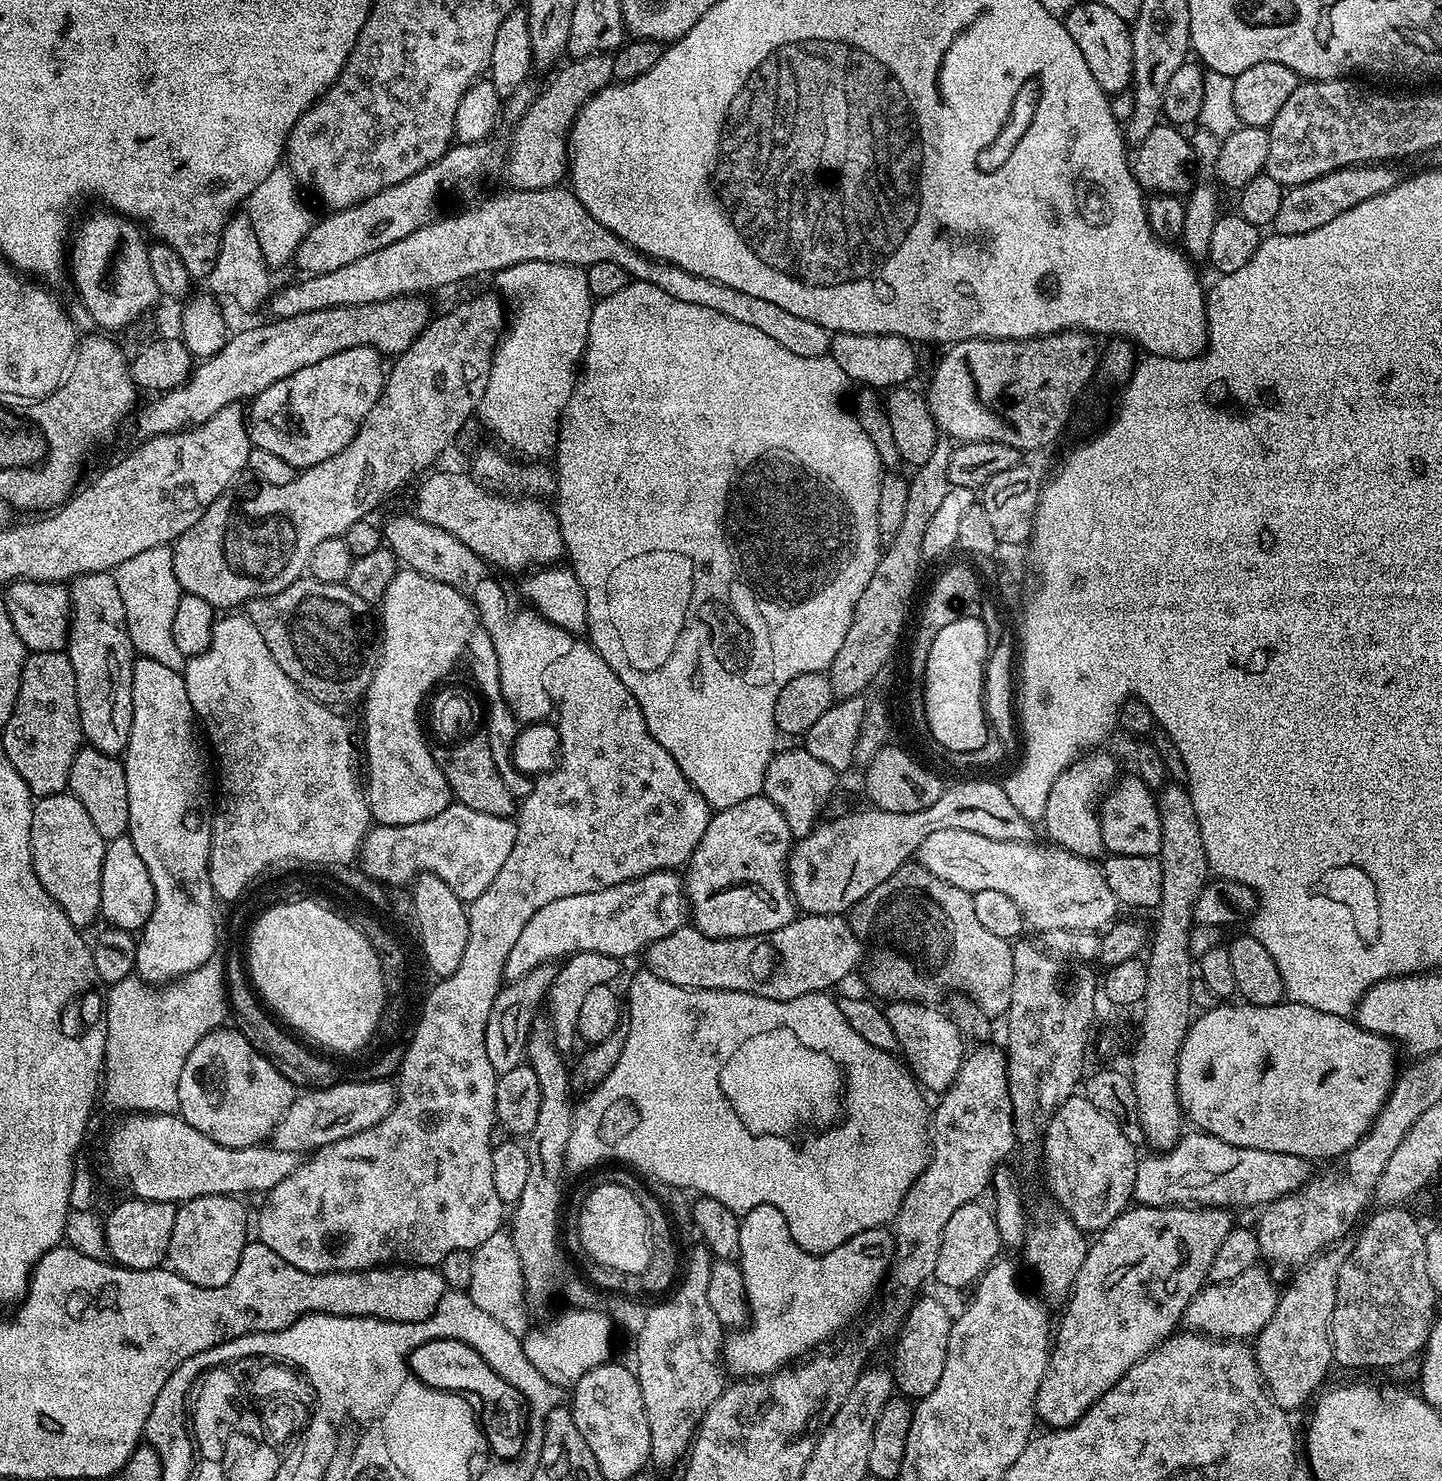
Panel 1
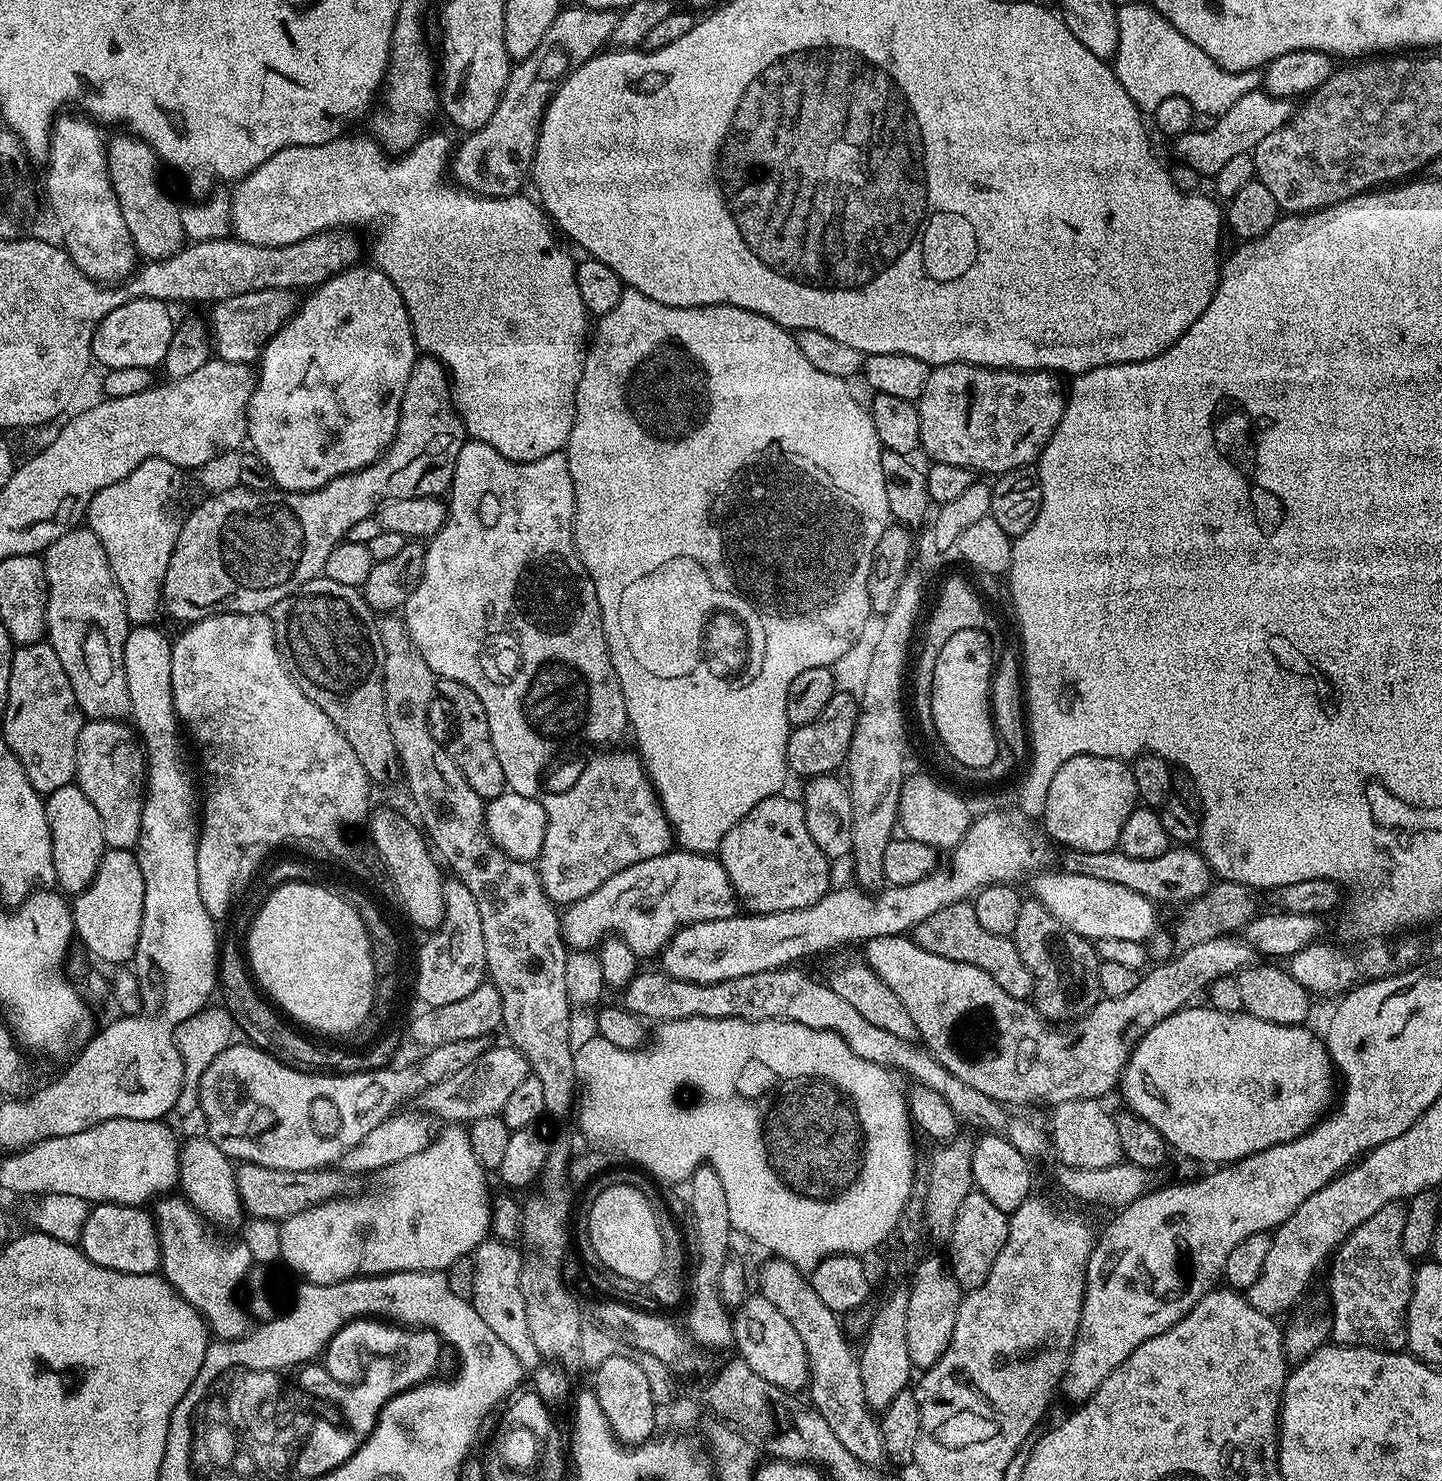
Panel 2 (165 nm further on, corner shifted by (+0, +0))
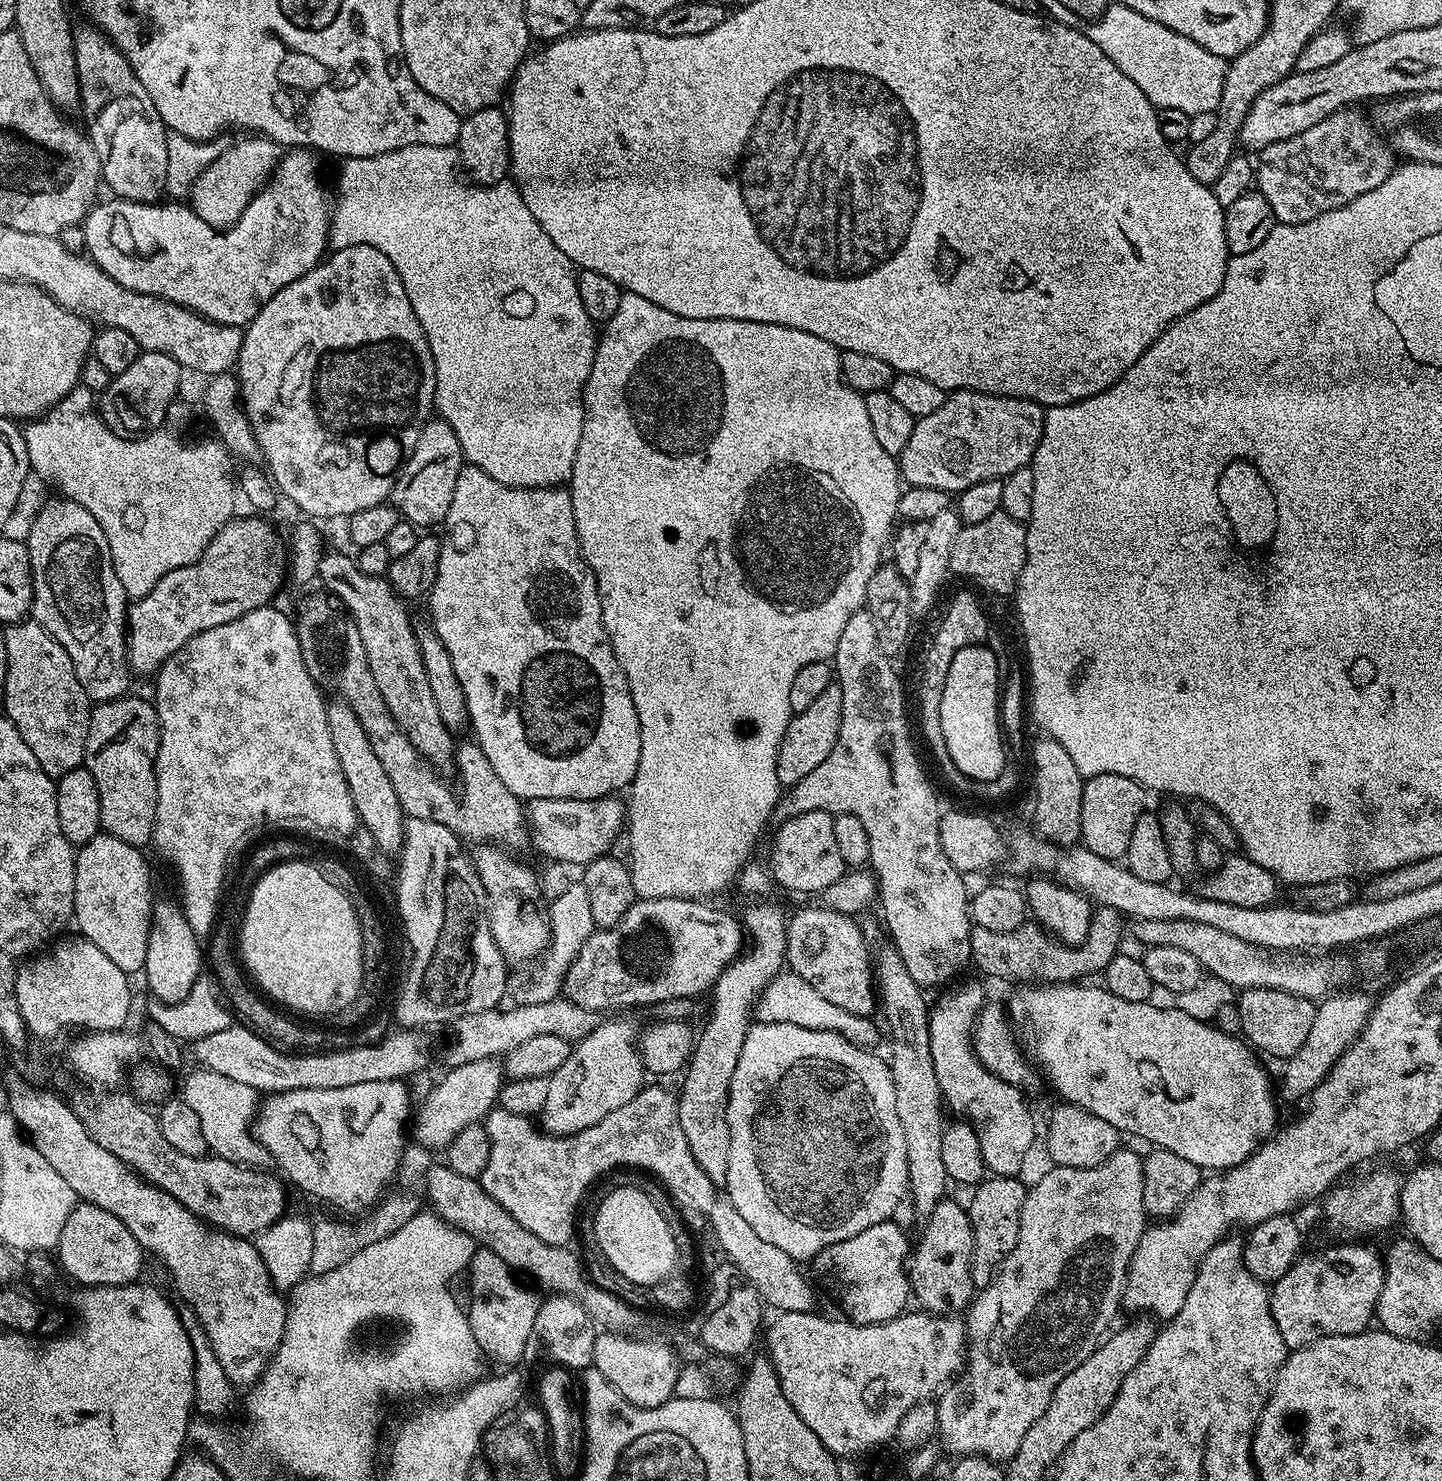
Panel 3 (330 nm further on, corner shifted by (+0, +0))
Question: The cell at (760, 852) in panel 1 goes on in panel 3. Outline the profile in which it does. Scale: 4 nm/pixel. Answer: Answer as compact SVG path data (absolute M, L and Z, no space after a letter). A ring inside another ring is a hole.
M810 810L810 814L798 814L779 821L778 827L780 829L772 836L772 849L768 852L766 867L779 887L781 884L792 892L819 894L826 890L826 886L831 886L833 882L838 882L838 878L844 876L846 865L842 858L842 850L838 850L838 837L834 835L834 817L831 812Z

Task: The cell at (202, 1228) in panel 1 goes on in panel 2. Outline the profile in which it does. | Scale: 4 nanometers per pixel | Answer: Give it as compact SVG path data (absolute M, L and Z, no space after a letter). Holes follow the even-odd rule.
M207 1135L192 1136L185 1144L183 1141L178 1148L178 1163L179 1191L209 1225L217 1229L236 1227L239 1229L245 1223L246 1213L243 1204L240 1203L233 1161L229 1160L228 1155L222 1150L218 1150L218 1146L214 1146L214 1142L208 1139Z

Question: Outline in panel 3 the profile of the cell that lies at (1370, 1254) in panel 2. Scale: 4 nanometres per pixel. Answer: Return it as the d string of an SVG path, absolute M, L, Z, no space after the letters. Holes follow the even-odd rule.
M1376 1168L1365 1176L1353 1175L1353 1180L1345 1179L1337 1183L1323 1197L1324 1216L1328 1219L1328 1228L1341 1241L1356 1242L1360 1236L1372 1236L1375 1232L1384 1232L1392 1223L1401 1219L1400 1185L1401 1177L1396 1177L1392 1168ZM1348 1180L1348 1181L1347 1181ZM1345 1183L1345 1184L1344 1184Z

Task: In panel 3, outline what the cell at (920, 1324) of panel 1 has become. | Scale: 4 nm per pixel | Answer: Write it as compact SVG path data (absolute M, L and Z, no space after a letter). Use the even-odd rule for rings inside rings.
M945 1198L934 1206L934 1214L926 1218L928 1224L920 1241L915 1241L910 1256L908 1279L910 1292L921 1309L933 1316L955 1316L963 1313L974 1299L972 1286L972 1223L967 1207Z

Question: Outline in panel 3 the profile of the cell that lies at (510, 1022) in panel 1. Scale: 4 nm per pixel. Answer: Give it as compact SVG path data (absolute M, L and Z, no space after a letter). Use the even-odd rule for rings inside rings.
M404 1080L362 1082L359 1086L338 1086L338 1090L274 1092L259 1105L251 1131L267 1155L276 1159L281 1168L279 1171L289 1181L292 1179L314 1199L333 1204L340 1211L337 1213L359 1218L380 1203L386 1192L384 1187L390 1182L392 1184L397 1175L400 1156L406 1145L404 1123L407 1120L409 1123L412 1102L409 1085Z

